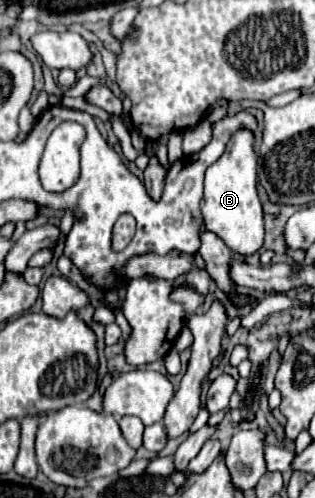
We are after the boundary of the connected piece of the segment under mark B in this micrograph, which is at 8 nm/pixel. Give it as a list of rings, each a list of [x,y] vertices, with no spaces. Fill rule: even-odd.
[[[239,130],[229,140],[225,154],[207,168],[201,204],[205,228],[241,256],[251,256],[263,246],[263,210],[257,192],[257,154],[253,146],[255,136],[247,130]]]

